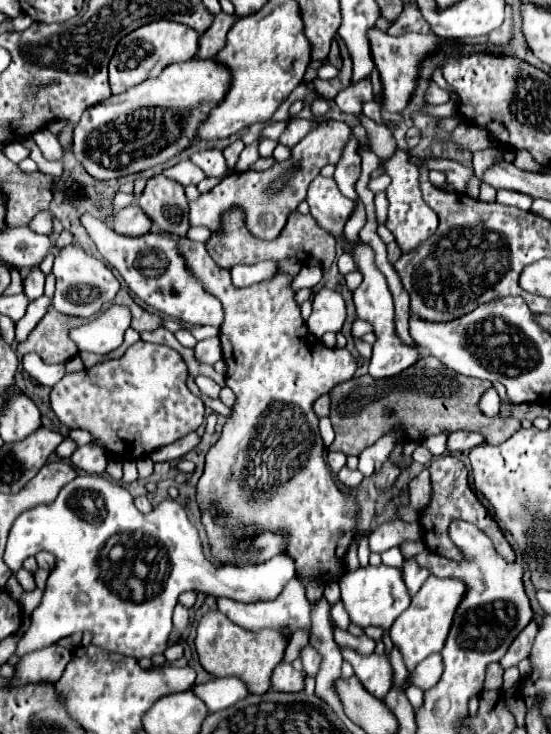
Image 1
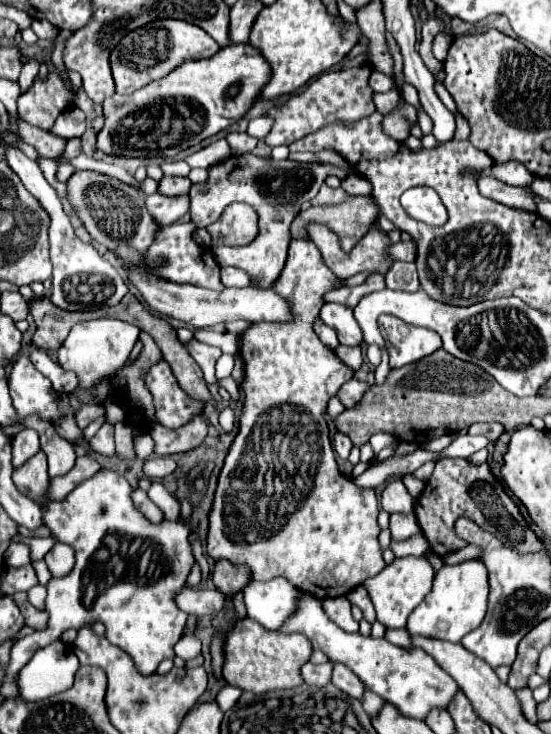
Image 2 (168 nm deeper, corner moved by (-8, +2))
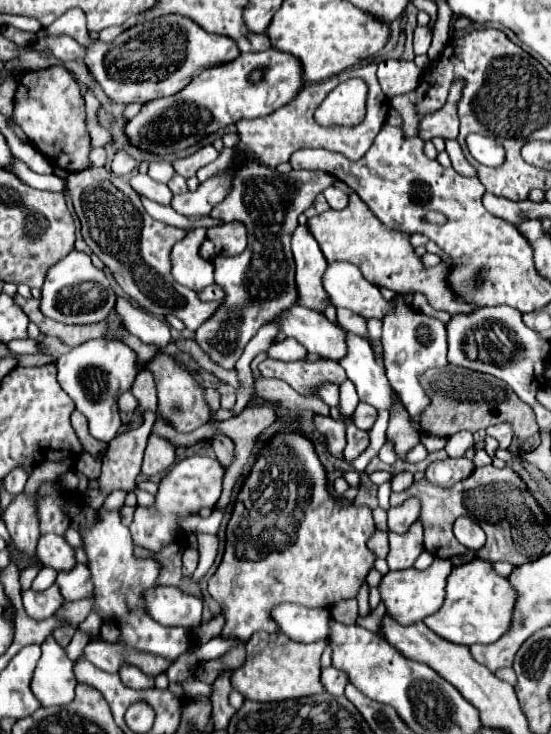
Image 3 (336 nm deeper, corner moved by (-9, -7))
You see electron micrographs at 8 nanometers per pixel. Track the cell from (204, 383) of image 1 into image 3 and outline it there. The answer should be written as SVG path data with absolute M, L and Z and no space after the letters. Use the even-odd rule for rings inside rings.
M118 297L114 311L122 319L124 327L130 333L134 333L136 337L140 337L144 343L156 343L158 347L164 347L164 345L168 345L168 341L172 341L168 323L164 323L162 319L158 319L142 309L132 307L128 299Z

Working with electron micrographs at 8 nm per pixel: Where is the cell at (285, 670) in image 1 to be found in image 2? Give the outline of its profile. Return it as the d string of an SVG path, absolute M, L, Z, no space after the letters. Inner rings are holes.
M307 662L305 666L301 666L301 678L309 686L325 686L331 682L331 670L333 670L331 662L325 664Z

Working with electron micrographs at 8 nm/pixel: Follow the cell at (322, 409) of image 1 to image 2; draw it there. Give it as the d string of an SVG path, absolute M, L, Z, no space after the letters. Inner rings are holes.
M349 380L349 382L345 382L343 386L341 386L341 390L337 392L337 398L341 400L341 404L345 406L345 408L351 408L351 406L355 406L359 400L361 400L361 396L363 396L363 392L369 388L369 384L367 382L359 382L359 380Z

